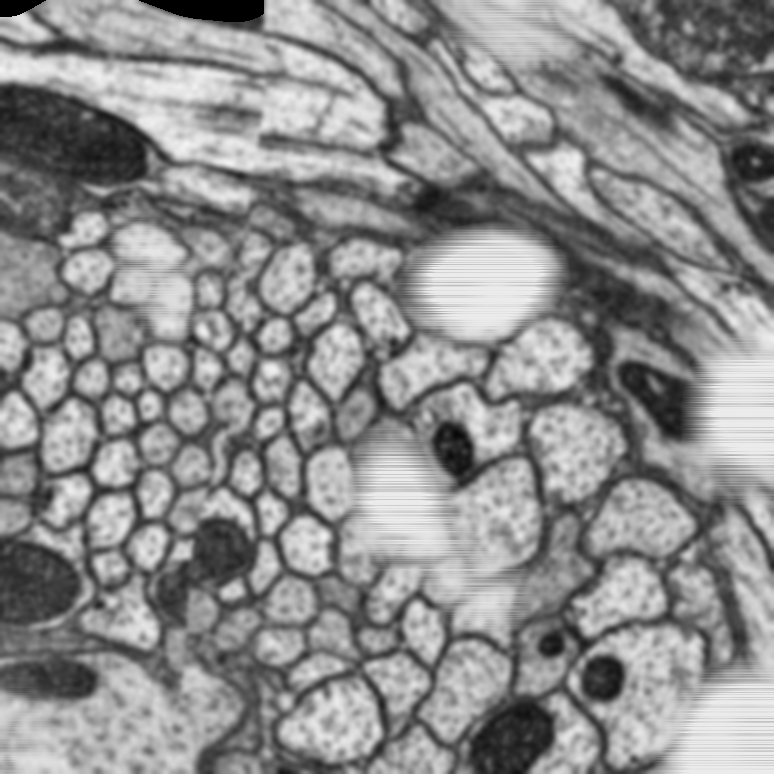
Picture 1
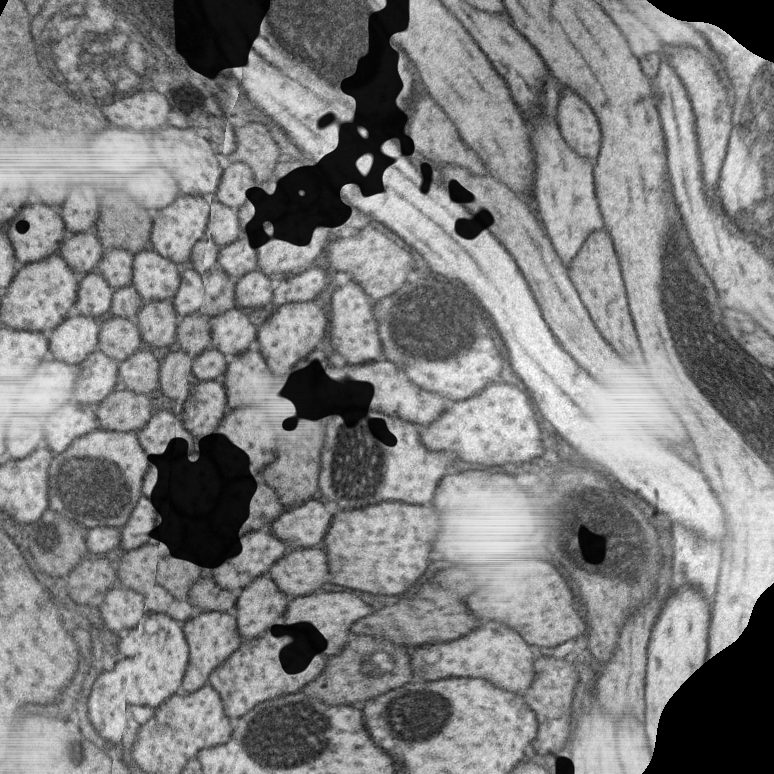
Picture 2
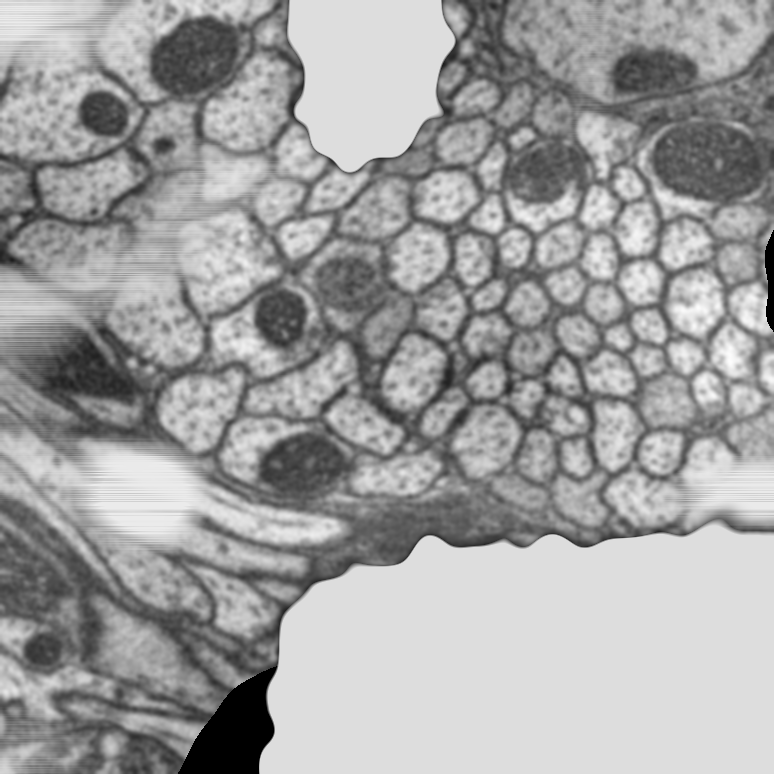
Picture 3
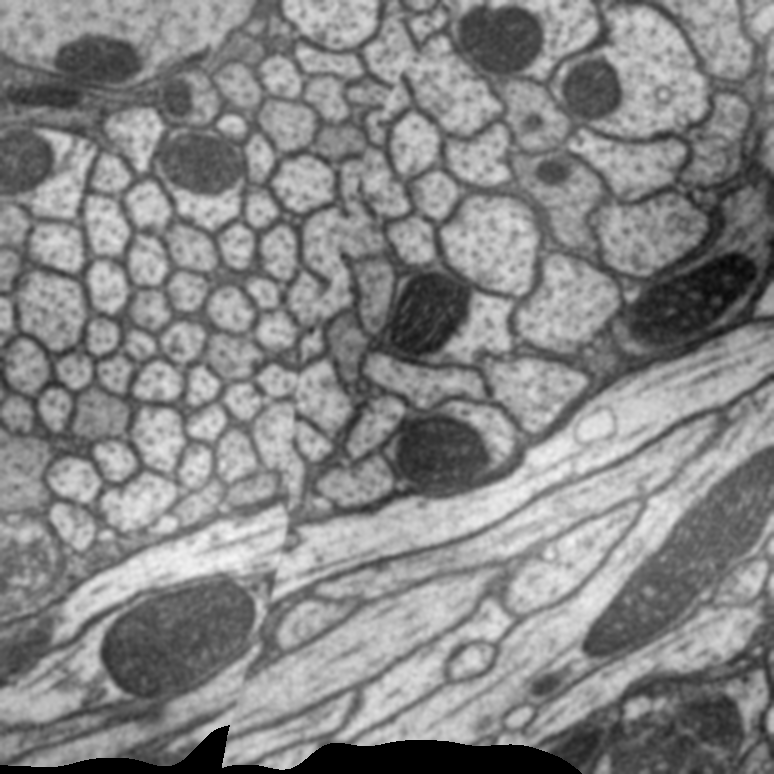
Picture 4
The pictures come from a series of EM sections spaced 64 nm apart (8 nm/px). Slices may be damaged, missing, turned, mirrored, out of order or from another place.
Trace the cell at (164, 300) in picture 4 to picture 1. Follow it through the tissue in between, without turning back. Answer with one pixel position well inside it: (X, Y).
(159, 443)

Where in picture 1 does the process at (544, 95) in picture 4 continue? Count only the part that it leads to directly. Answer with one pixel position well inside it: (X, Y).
(543, 650)

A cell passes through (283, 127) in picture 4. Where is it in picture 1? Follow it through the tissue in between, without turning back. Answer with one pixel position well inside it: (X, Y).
(294, 600)

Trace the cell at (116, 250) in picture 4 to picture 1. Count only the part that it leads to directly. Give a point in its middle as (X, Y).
(112, 516)

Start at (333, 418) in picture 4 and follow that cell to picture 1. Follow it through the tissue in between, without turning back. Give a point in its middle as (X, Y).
(335, 358)

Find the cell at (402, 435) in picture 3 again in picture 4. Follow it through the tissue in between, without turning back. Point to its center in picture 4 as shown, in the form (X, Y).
(380, 417)

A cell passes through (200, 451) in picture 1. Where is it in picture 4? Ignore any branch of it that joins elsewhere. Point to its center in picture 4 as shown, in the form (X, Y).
(187, 291)

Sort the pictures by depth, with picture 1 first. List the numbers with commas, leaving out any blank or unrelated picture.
1, 3, 2, 4

